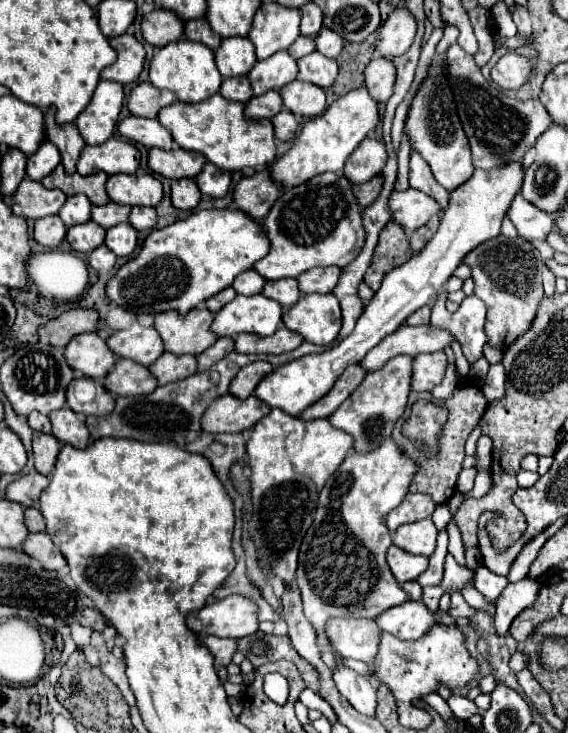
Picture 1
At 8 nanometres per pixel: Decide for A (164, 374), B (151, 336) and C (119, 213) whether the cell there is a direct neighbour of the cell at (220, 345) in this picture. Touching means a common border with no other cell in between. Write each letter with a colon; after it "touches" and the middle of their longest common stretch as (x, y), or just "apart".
A: touches (196, 364)
B: apart
C: apart

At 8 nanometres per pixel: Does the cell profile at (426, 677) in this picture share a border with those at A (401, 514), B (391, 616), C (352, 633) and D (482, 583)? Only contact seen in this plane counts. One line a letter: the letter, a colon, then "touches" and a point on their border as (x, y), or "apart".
A: apart
B: touches (408, 640)
C: touches (377, 648)
D: apart

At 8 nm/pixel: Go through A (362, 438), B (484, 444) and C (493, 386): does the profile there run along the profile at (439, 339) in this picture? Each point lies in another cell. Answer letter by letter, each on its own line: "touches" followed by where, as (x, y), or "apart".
A: touches (389, 360)
B: apart
C: apart

